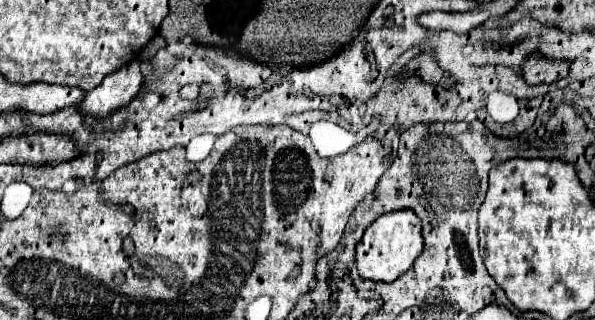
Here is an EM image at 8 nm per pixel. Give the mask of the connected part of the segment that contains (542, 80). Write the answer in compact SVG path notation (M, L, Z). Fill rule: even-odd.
M529 56L523 66L525 82L535 84L551 84L559 78L565 78L569 72L569 62L557 62L557 60L545 60L543 56Z

